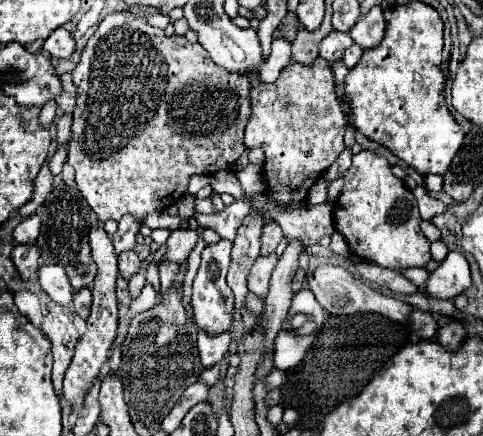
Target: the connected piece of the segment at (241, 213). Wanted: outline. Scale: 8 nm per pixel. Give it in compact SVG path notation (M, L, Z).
M236 200L230 206L226 206L222 212L218 214L201 214L194 212L193 216L200 226L212 228L216 230L222 238L226 240L234 240L236 230L240 226L240 222L244 220L246 212L250 212L254 208L252 200Z

